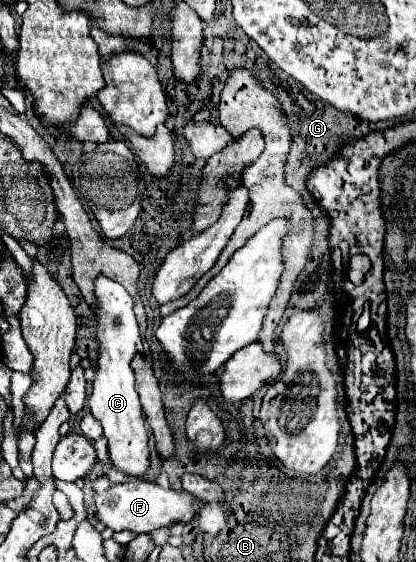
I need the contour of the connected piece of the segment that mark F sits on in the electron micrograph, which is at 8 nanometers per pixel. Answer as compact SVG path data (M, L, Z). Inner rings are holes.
M132 478L124 484L114 484L106 492L98 494L96 506L104 526L116 532L132 530L136 534L144 534L154 528L166 528L174 522L190 522L198 514L198 510L204 506L204 502L192 498L192 494L188 492L178 492L174 488L162 488L154 482Z

